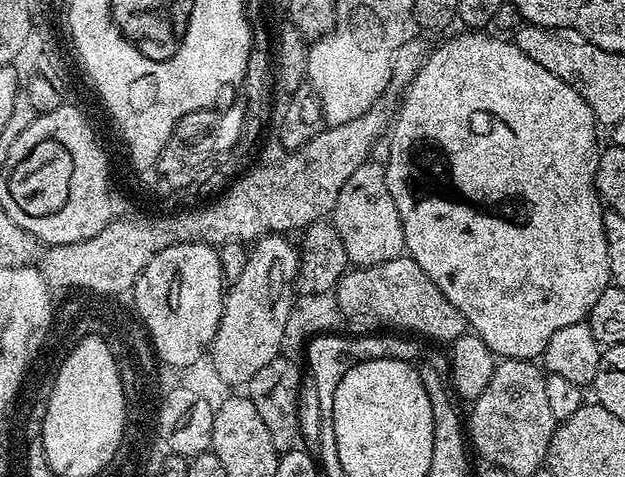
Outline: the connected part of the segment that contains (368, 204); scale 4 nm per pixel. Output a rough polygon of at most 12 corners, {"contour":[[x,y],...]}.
{"contour":[[387,169],[349,174],[329,219],[352,265],[404,255]]}

